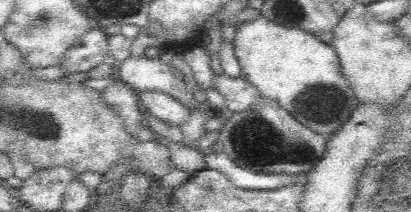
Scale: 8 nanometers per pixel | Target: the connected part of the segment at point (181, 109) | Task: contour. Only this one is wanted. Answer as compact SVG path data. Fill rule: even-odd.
M153 90L136 91L138 99L145 104L147 113L169 124L180 125L189 118L191 110L171 93Z

